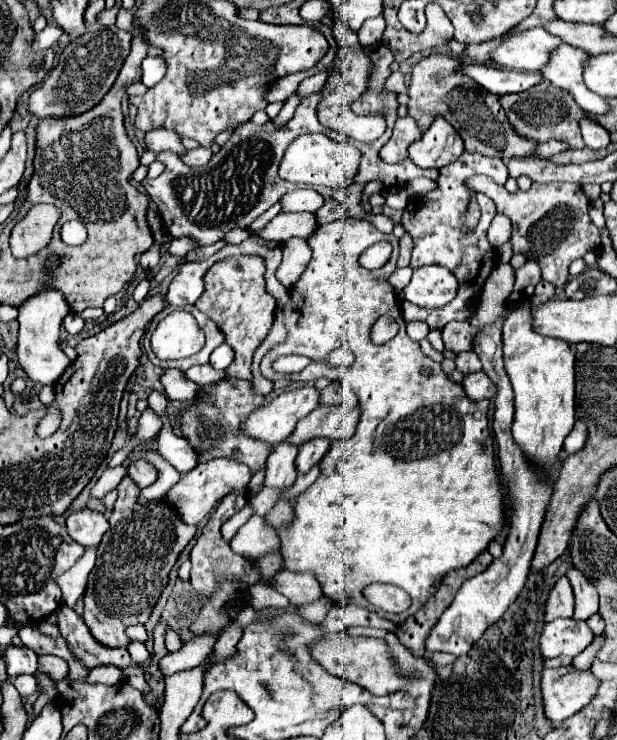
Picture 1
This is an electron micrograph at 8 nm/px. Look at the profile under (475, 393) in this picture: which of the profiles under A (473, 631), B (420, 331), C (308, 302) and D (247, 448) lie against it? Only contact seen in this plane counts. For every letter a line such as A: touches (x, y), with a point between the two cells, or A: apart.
A: touches (490, 380)
B: apart
C: touches (471, 398)
D: apart

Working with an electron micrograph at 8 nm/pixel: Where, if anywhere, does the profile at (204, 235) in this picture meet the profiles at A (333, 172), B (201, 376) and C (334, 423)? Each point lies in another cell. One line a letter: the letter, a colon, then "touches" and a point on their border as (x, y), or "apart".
A: touches (290, 144)
B: apart
C: apart

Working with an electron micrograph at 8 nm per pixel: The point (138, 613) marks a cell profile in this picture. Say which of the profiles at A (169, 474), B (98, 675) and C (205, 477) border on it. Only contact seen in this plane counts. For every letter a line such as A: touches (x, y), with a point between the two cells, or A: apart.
A: touches (149, 500)
B: apart
C: touches (178, 512)

